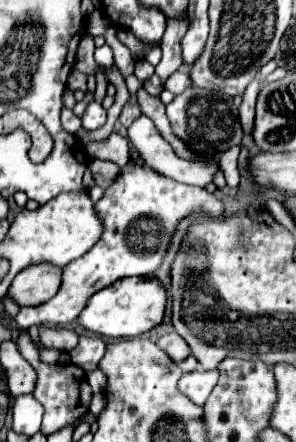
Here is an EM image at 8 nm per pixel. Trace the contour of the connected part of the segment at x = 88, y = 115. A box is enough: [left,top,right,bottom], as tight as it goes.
[82,101,106,131]

